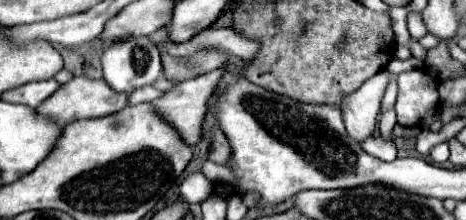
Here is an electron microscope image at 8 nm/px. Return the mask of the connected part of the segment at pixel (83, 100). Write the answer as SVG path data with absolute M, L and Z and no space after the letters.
M80 76L80 78L72 78L70 82L62 84L52 96L48 96L48 100L44 100L36 108L36 114L42 114L42 116L58 122L60 126L64 126L74 120L88 120L88 118L102 118L102 116L116 114L126 106L126 98L128 98L128 94L114 92L112 88L108 88L108 84L104 80L90 80L90 78Z

